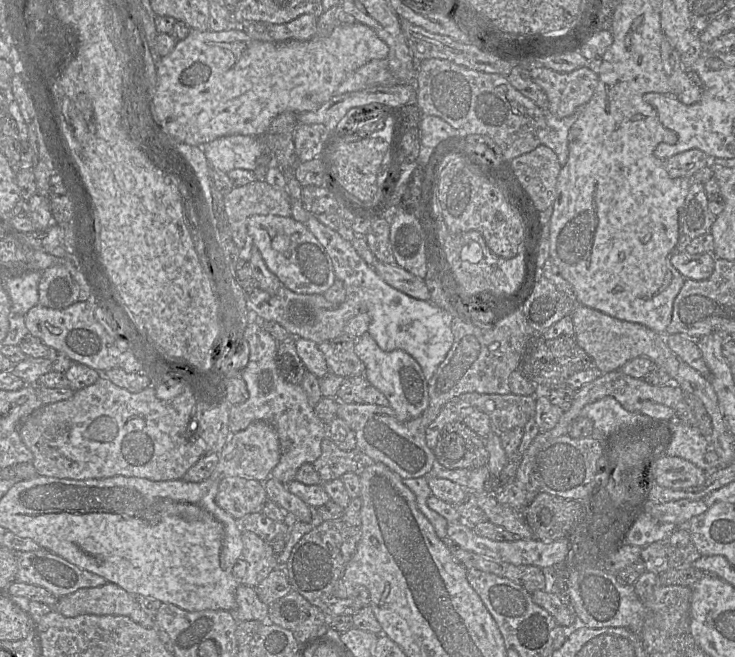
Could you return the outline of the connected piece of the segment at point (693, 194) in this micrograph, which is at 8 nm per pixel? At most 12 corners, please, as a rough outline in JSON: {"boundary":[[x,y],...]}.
{"boundary":[[693,181],[679,215],[688,240],[710,233],[704,185]]}

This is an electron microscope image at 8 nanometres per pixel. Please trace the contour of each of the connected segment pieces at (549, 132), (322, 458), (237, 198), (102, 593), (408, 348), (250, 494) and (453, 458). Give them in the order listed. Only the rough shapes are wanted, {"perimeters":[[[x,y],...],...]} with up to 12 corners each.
{"perimeters":[[[585,106],[570,116],[555,117],[543,110],[546,135],[559,164],[568,159],[568,134]],[[328,437],[313,466],[323,482],[359,473],[371,462]],[[256,180],[224,196],[239,259],[248,261],[253,215],[291,216],[285,189]],[[111,582],[78,589],[53,609],[65,617],[121,615],[156,628],[133,595]],[[309,214],[345,301],[369,335],[430,380],[453,345],[453,315],[388,285],[337,230]],[[220,481],[215,502],[238,521],[261,512],[265,483]],[[460,420],[443,428],[433,453],[448,469],[488,461],[484,440]]]}

